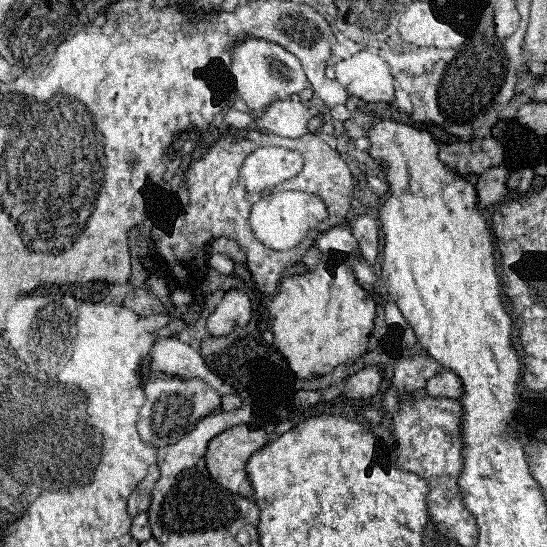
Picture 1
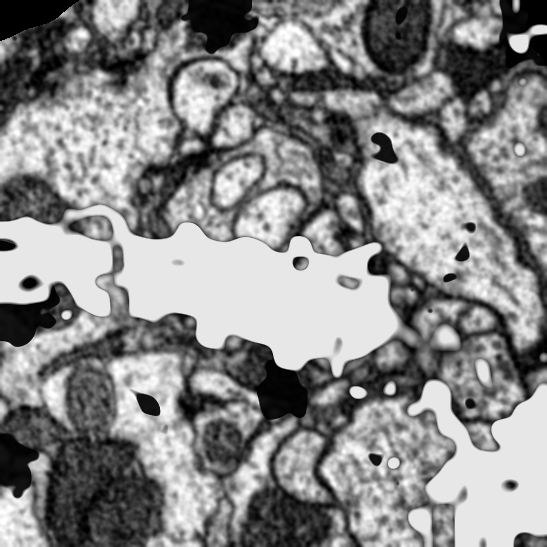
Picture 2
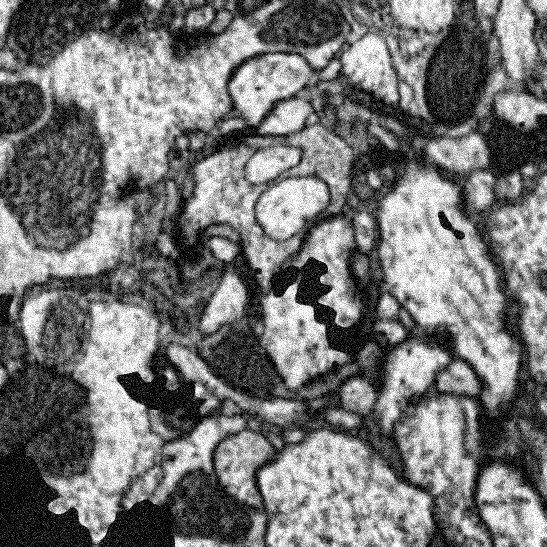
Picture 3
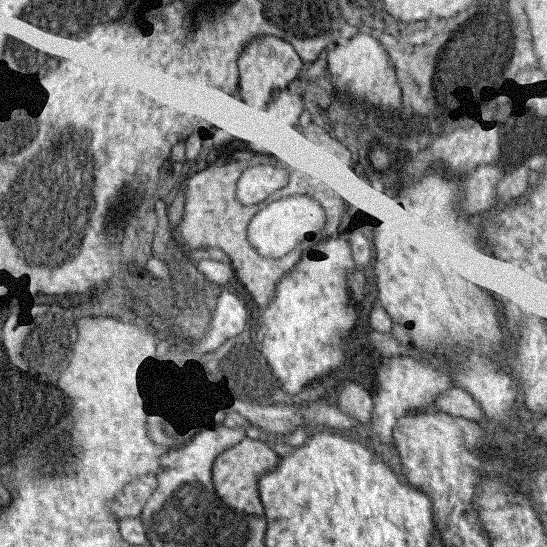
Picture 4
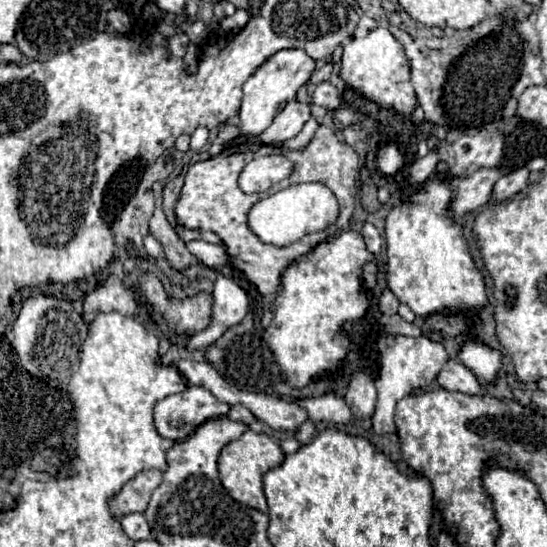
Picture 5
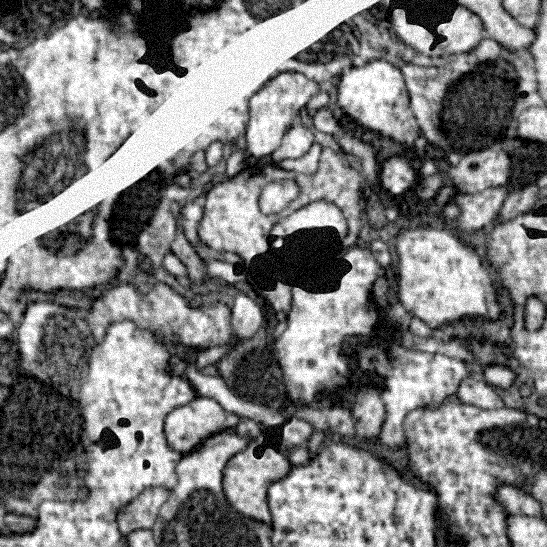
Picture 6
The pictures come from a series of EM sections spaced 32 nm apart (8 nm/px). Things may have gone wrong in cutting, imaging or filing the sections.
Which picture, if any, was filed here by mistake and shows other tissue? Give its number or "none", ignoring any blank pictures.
none

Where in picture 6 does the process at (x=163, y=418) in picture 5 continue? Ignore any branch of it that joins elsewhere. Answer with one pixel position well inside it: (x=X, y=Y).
(x=189, y=426)

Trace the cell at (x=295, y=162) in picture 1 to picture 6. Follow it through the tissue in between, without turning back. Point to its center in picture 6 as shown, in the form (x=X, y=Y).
(x=276, y=195)

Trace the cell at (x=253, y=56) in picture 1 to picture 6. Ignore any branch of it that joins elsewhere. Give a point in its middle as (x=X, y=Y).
(x=278, y=103)

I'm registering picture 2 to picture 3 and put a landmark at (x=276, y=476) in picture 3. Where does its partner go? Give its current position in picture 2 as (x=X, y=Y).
(x=339, y=465)

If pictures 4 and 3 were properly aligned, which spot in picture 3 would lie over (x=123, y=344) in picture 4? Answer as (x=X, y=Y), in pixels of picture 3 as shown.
(x=130, y=330)

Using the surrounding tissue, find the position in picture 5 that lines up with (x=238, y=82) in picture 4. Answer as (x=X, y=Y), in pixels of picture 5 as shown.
(x=239, y=105)

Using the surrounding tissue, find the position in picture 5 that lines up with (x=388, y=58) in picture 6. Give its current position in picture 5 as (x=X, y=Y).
(x=390, y=31)

